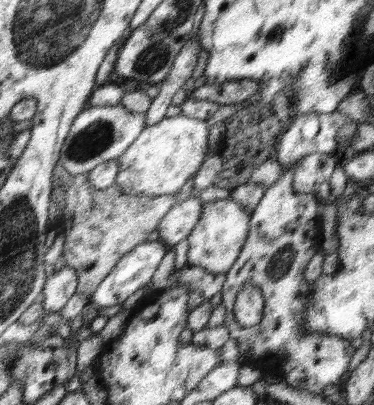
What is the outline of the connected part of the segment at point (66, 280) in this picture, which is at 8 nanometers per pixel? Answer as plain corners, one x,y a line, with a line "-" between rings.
70,265
56,271
46,286
45,312
50,314
61,311
72,300
72,296
77,294
80,282
78,271

